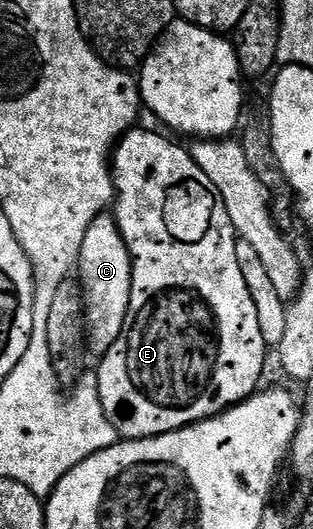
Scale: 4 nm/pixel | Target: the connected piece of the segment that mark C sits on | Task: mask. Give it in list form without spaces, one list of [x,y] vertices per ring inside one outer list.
[[[111,213],[99,214],[86,231],[86,240],[82,240],[78,263],[78,281],[84,289],[84,324],[88,353],[93,359],[99,360],[106,352],[110,352],[110,348],[114,348],[114,340],[122,336],[126,312],[130,308],[132,287],[132,257]]]

